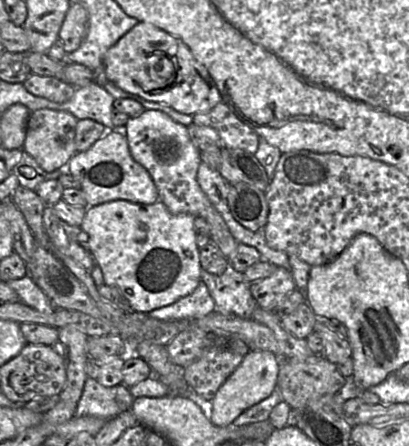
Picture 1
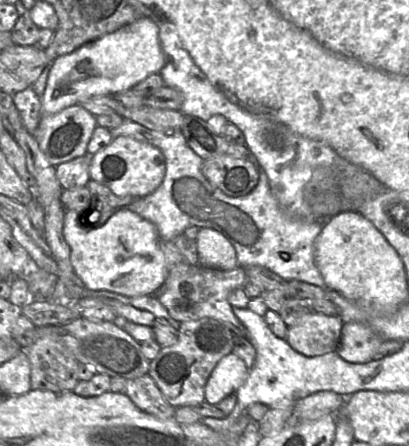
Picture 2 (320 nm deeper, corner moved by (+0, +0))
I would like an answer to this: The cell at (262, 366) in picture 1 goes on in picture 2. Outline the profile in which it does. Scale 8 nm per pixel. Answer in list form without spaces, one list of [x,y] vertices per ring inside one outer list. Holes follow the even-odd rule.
[[[236,354],[224,357],[212,372],[205,388],[205,401],[217,405],[245,383],[249,368]]]

